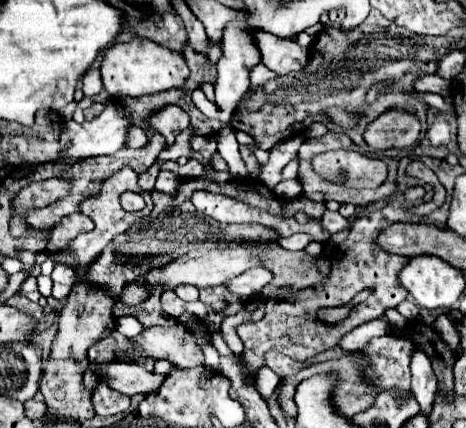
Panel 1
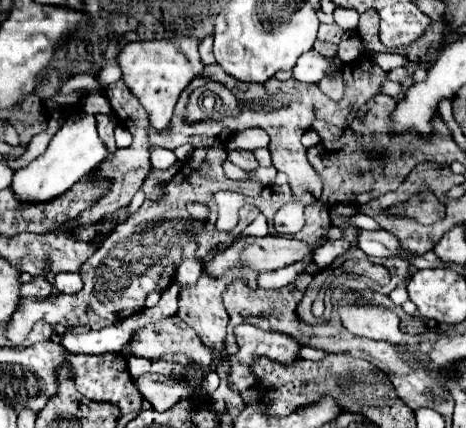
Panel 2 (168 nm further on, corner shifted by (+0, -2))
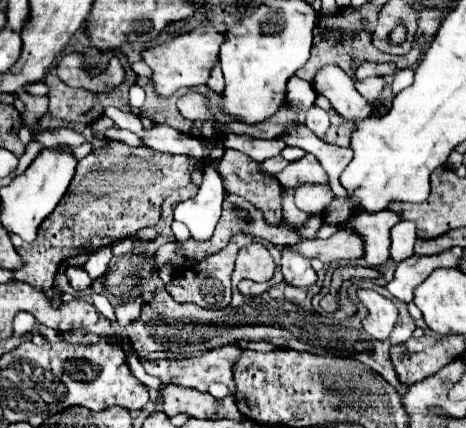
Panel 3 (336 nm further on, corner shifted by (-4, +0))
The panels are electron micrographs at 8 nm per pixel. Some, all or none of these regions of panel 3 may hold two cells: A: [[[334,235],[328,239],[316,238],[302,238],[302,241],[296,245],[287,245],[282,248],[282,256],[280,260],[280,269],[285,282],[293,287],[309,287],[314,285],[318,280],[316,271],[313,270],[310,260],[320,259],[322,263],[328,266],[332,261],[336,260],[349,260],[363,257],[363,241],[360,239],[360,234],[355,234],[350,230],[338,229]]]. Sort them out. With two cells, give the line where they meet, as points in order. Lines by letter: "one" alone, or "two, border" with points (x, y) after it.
A: two, border (285, 247), (289, 247), (310, 259)

